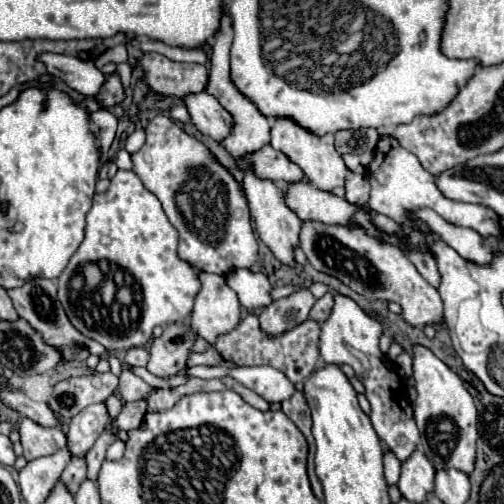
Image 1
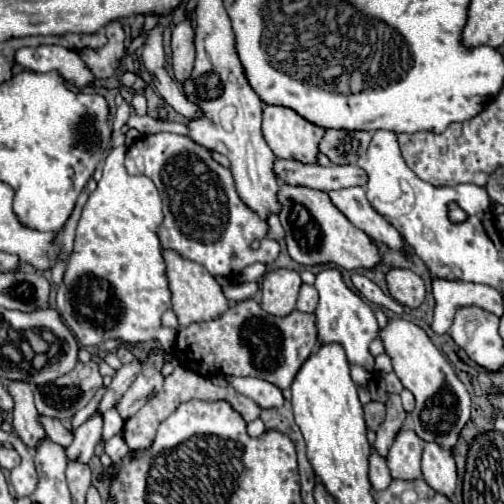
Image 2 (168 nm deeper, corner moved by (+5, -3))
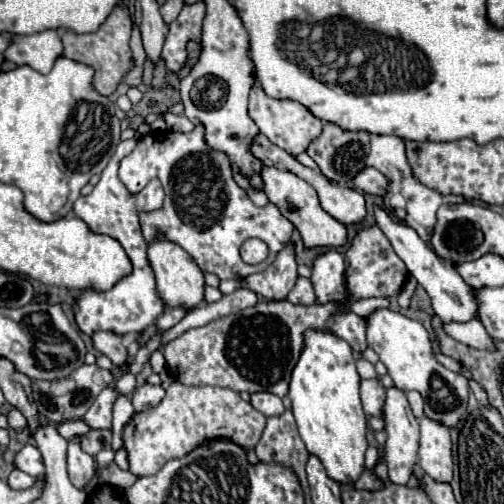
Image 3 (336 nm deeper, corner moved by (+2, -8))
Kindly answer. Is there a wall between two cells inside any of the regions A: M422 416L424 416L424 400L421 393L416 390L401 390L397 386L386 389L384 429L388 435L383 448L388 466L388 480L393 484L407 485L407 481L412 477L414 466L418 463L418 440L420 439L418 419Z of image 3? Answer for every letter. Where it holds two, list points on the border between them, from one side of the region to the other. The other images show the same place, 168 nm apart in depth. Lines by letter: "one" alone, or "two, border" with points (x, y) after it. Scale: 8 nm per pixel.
A: two, border (406, 391), (406, 398), (411, 411), (418, 418)

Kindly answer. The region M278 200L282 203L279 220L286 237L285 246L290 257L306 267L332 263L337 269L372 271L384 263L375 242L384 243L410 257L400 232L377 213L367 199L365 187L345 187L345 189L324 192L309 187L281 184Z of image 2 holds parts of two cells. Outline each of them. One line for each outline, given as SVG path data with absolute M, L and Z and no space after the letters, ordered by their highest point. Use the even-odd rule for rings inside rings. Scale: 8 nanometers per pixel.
M281 184L278 200L282 203L279 220L286 234L285 246L296 263L306 267L332 263L336 265L335 268L346 271L372 271L384 263L374 240L353 225L346 215L334 206L329 192Z
M345 187L329 192L330 200L342 211L353 225L362 229L374 242L384 243L394 249L404 253L406 258L410 257L408 245L406 245L400 232L390 225L380 213L377 213L367 199L365 187Z

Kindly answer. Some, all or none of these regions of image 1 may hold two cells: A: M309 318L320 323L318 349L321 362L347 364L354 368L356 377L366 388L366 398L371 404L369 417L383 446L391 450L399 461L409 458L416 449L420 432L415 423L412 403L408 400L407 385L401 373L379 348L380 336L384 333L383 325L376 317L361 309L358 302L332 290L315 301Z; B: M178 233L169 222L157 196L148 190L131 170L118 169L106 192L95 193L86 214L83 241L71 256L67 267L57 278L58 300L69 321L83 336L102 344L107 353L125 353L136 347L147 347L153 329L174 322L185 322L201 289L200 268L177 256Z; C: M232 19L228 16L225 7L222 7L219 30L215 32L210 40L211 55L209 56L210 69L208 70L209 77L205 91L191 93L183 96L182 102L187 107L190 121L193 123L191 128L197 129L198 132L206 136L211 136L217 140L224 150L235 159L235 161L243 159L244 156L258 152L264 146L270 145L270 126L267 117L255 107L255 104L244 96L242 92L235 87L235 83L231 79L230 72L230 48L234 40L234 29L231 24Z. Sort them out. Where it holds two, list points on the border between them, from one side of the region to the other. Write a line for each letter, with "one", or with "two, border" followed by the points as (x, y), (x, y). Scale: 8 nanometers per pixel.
A: two, border (334, 293), (329, 314), (320, 323)
B: one
C: two, border (205, 91), (210, 93), (232, 118), (230, 130), (219, 142)

